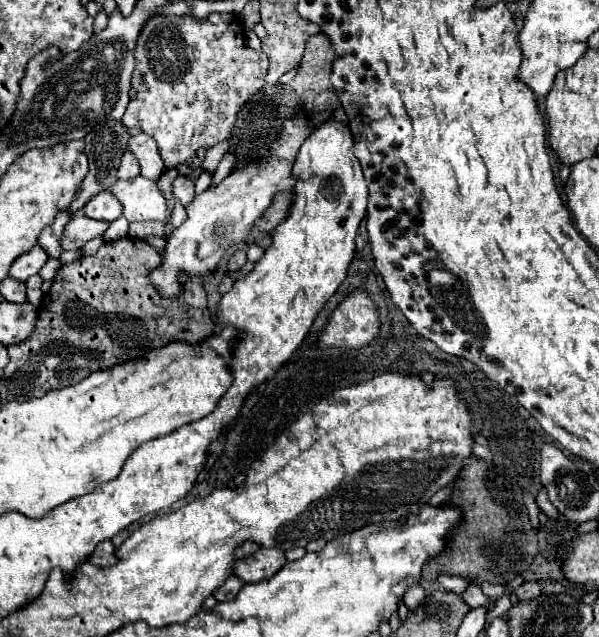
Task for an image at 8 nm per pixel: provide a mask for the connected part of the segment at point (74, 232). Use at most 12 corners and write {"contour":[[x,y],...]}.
{"contour":[[72,214],[64,226],[62,250],[80,250],[108,230],[84,214]]}

